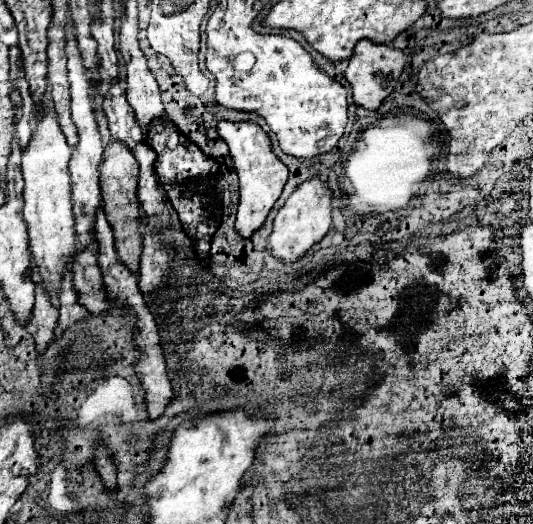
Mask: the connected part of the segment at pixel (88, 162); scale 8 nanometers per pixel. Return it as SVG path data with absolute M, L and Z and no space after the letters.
M66 24L66 56L68 56L68 80L70 80L70 94L72 94L72 122L76 124L78 130L78 142L72 148L72 158L70 158L70 178L72 178L72 204L74 204L74 218L76 218L76 232L78 232L78 246L86 246L90 236L88 230L94 228L94 212L96 208L102 206L102 196L100 196L100 184L98 184L98 164L102 160L104 144L98 134L98 126L94 122L90 98L88 98L88 88L90 88L90 74L84 68L84 60L78 50L78 40L76 40L76 30L74 24Z

